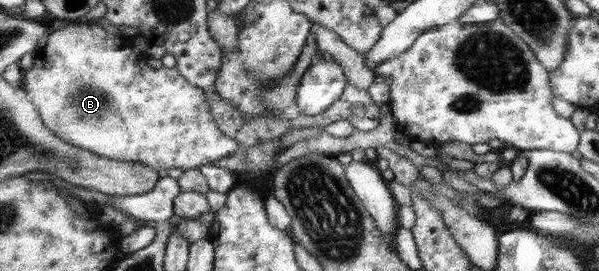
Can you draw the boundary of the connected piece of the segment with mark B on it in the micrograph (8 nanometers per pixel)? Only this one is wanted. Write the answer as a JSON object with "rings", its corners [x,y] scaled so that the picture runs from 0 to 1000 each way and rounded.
{"rings":[[[119,81],[102,107],[82,111],[67,199],[60,199],[53,244],[37,266],[35,325],[63,395],[70,454],[97,513],[149,554],[167,583],[230,598],[270,646],[284,620],[301,620],[307,635],[351,609],[351,598],[394,561],[397,531],[357,461],[337,332],[317,317],[290,247],[274,273],[240,273],[244,258],[240,192],[224,199],[217,192],[217,170],[207,185],[204,148],[180,125],[160,81]]]}

